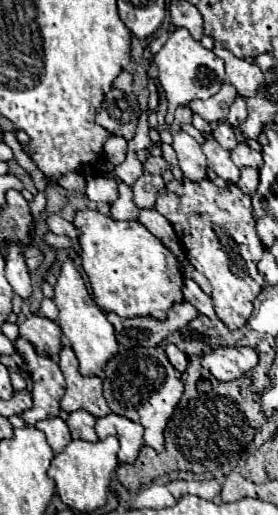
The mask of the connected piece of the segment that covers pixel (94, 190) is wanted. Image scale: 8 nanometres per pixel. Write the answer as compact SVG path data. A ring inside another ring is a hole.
M95 176L93 180L87 182L87 198L93 202L107 202L111 204L117 198L117 184L109 178Z

